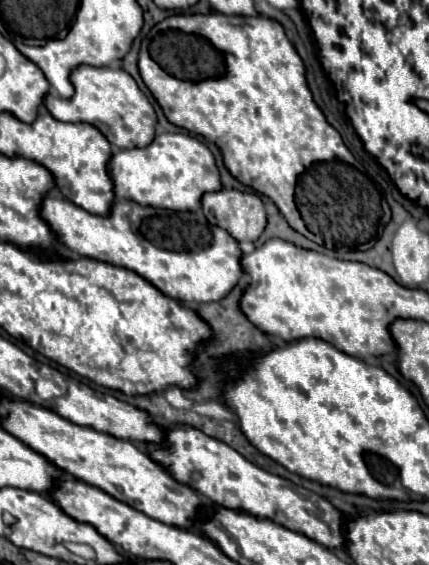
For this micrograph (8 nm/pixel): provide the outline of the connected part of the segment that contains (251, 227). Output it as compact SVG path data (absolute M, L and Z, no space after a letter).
M221 188L201 198L203 214L209 224L227 230L235 240L255 242L265 230L265 210L259 196Z

